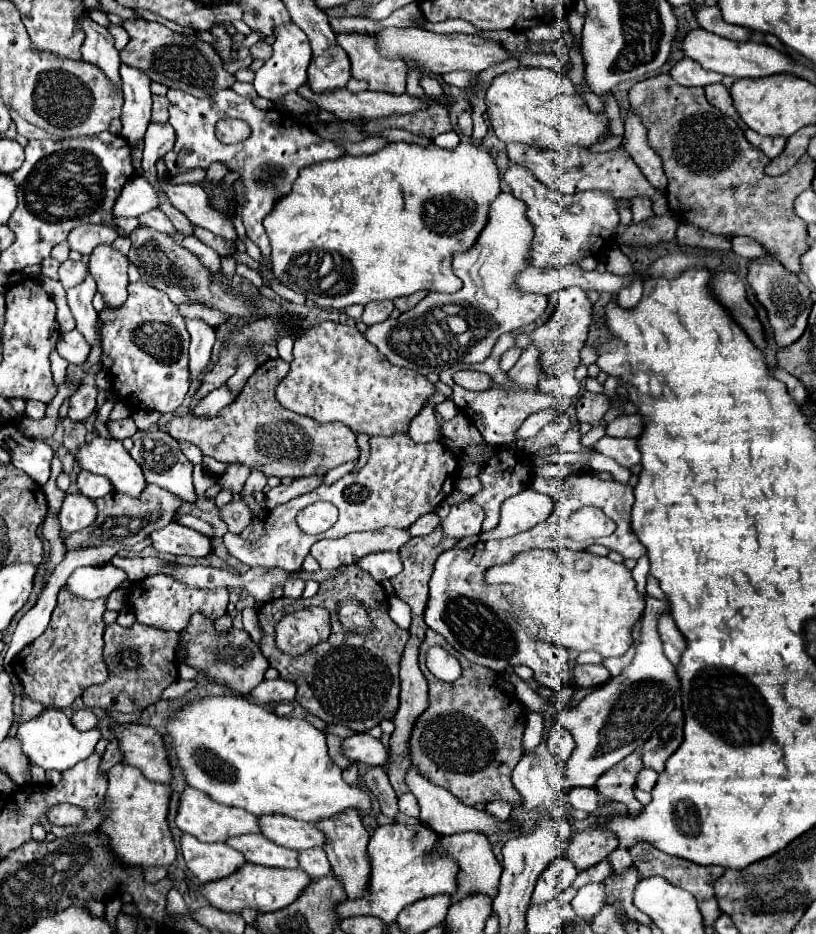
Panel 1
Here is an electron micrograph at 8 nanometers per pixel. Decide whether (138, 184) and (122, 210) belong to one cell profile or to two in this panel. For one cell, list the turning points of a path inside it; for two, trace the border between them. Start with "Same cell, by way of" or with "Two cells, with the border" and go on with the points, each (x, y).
Same cell, by way of (130, 197)

